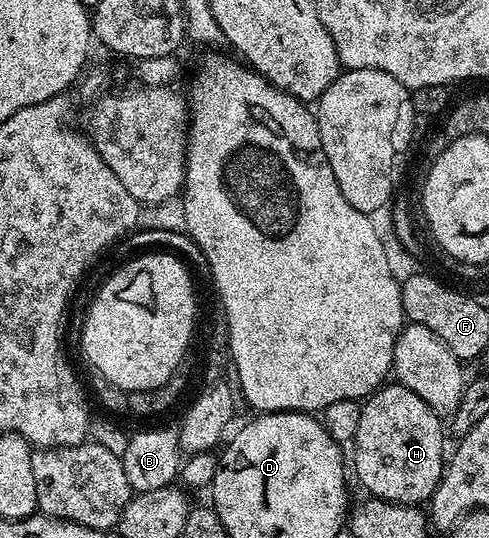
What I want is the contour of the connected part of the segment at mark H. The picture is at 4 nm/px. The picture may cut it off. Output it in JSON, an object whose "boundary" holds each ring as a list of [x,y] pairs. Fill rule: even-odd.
{"boundary":[[[388,381],[376,388],[367,399],[360,403],[360,412],[362,417],[358,420],[358,433],[354,440],[354,448],[356,447],[356,479],[365,487],[369,496],[385,499],[388,503],[407,503],[409,505],[424,505],[431,500],[432,495],[436,492],[436,487],[440,483],[441,477],[444,475],[446,466],[446,451],[444,455],[444,431],[446,435],[446,427],[442,424],[441,416],[436,414],[430,405],[426,405],[426,401],[422,401],[422,397],[418,397],[418,393],[414,393],[410,389],[406,389],[399,381]]]}

